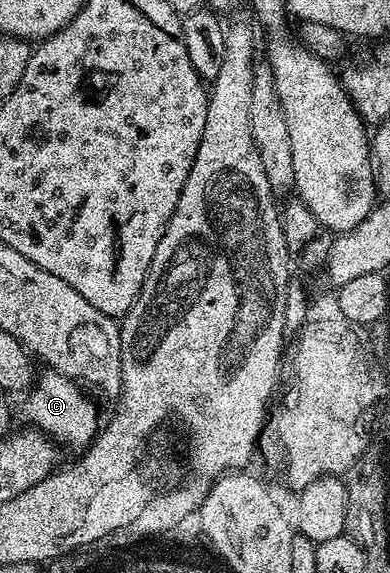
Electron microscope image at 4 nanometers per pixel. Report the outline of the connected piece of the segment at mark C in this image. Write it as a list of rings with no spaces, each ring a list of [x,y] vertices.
[[[43,371],[22,398],[23,413],[31,420],[28,422],[34,428],[46,433],[56,445],[68,445],[71,449],[83,451],[95,440],[101,428],[99,413],[95,410],[94,403],[83,393],[86,393],[84,386],[69,380],[68,377],[62,377],[54,371]]]

